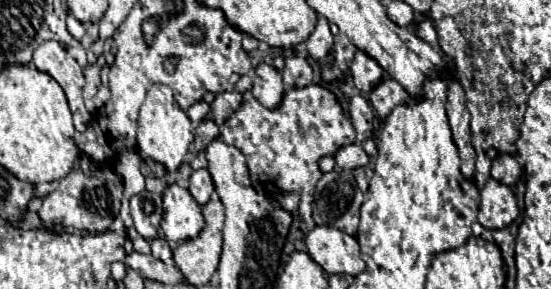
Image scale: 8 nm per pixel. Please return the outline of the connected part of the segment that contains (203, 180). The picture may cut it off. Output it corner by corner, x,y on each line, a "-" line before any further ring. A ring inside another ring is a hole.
206,169
194,171
192,177
190,177
190,187
188,187
188,189
190,189
192,197
194,197
200,205
208,203
210,195
212,195
212,191
214,191
214,185
212,185
212,179
210,179
208,171
206,171

